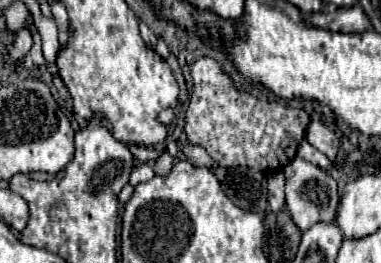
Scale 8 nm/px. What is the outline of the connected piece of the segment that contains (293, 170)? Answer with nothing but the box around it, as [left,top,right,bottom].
[284,157,338,231]

